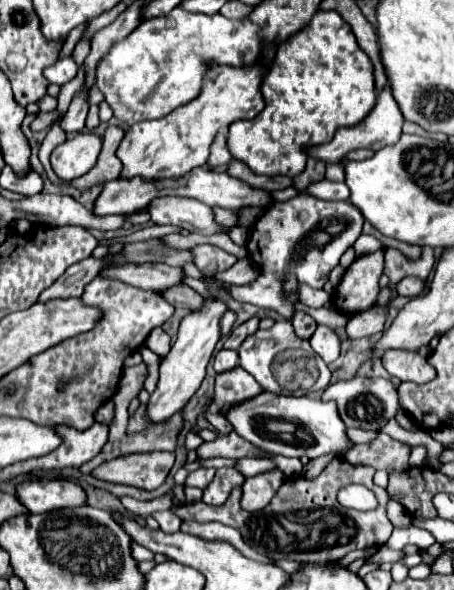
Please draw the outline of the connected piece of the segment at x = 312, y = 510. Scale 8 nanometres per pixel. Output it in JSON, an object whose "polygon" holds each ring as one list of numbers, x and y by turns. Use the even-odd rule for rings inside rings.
{"polygon":[[335,458,317,478,295,476,287,478,285,484,277,490,275,498,267,504,267,508,259,512,245,512,239,508,241,488,235,488,225,504,209,506,205,502,195,504,179,504,173,506,173,514,181,520,195,520,195,522,221,522,233,526,241,532,243,540,257,552,273,558,273,560,293,560,301,564,325,564,339,560,351,550,363,550,381,546,393,532,391,522,385,514,385,504,389,500,385,488,373,482,375,470,363,464,349,464,345,458],[347,484,365,484,371,488,379,500,377,510,359,512,347,510,337,502,337,490]]}

